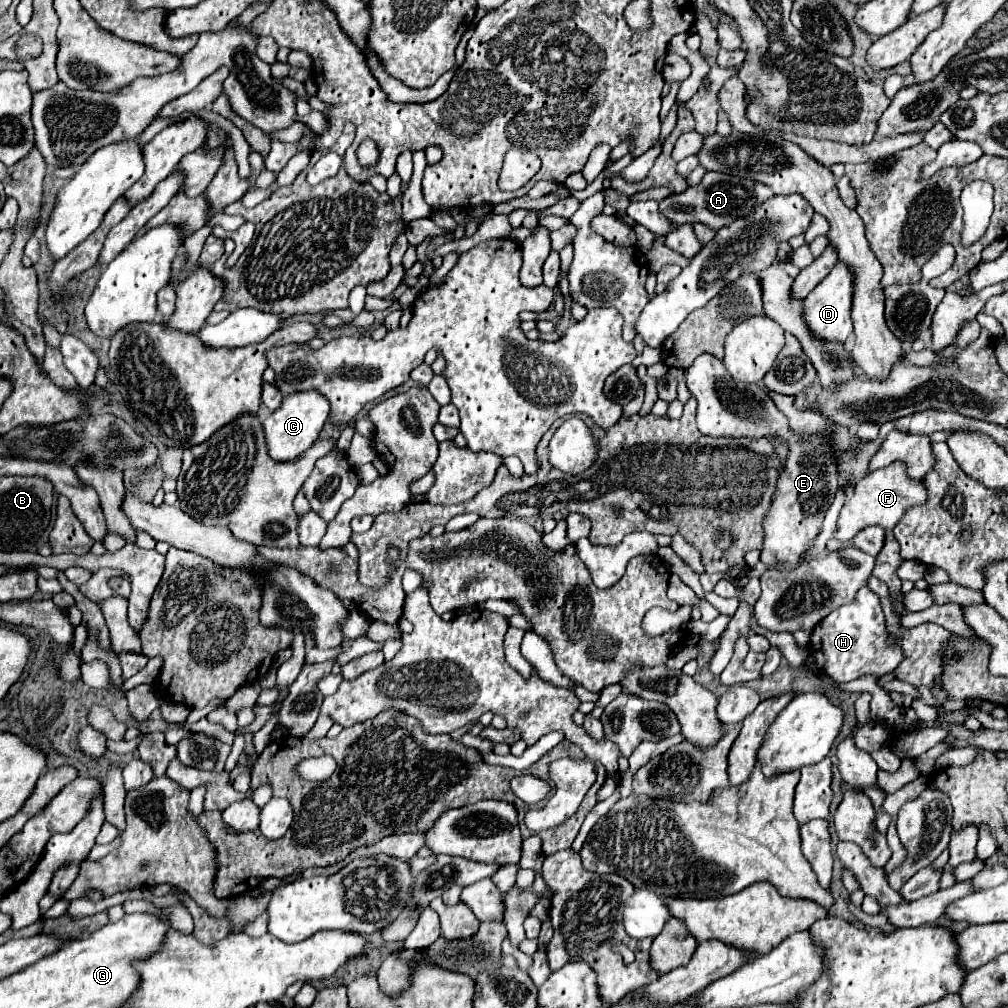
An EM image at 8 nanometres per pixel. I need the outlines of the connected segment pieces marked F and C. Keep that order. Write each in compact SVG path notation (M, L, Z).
M894 461L888 467L872 471L868 477L864 477L864 481L856 483L852 497L844 503L844 507L840 511L836 539L852 541L862 529L866 529L870 525L880 525L886 531L892 531L910 507L924 505L926 501L928 501L928 489L926 489L924 477L922 479L910 477L906 463Z
M302 391L286 395L282 405L262 423L268 439L270 457L276 461L290 461L302 455L318 439L328 415L330 415L330 401L322 397L320 391Z

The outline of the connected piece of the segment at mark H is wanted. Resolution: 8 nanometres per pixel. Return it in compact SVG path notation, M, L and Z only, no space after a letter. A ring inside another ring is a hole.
M862 587L852 603L834 609L814 627L810 637L810 653L816 661L816 667L840 683L858 679L866 673L880 677L882 673L894 671L904 659L900 641L886 629L880 597L868 587Z

